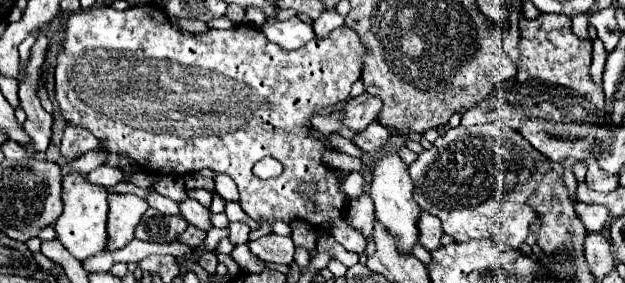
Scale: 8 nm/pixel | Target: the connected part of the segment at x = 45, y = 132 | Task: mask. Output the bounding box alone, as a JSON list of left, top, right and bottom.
[19,32,53,152]

